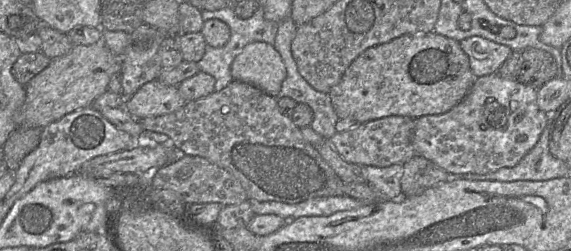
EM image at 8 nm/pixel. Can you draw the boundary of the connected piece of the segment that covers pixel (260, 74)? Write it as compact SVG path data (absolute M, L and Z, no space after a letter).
M252 42L233 60L231 75L236 81L251 84L276 97L286 77L286 67L273 45Z

